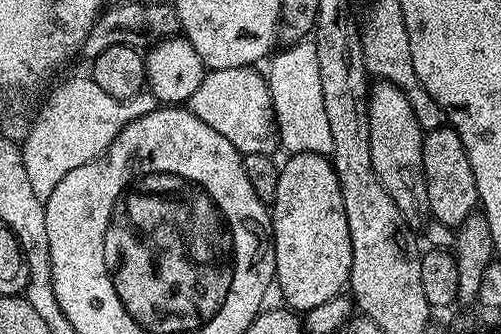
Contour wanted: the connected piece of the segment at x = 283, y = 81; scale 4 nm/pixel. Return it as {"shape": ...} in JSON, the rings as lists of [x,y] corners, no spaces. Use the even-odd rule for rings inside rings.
{"shape":[[[303,41],[283,46],[281,50],[278,56],[275,54],[269,60],[270,71],[265,72],[266,82],[270,84],[281,150],[286,150],[290,155],[316,153],[329,156],[332,132],[324,110],[324,92],[320,90],[320,65],[316,58],[316,45],[312,41]]]}

